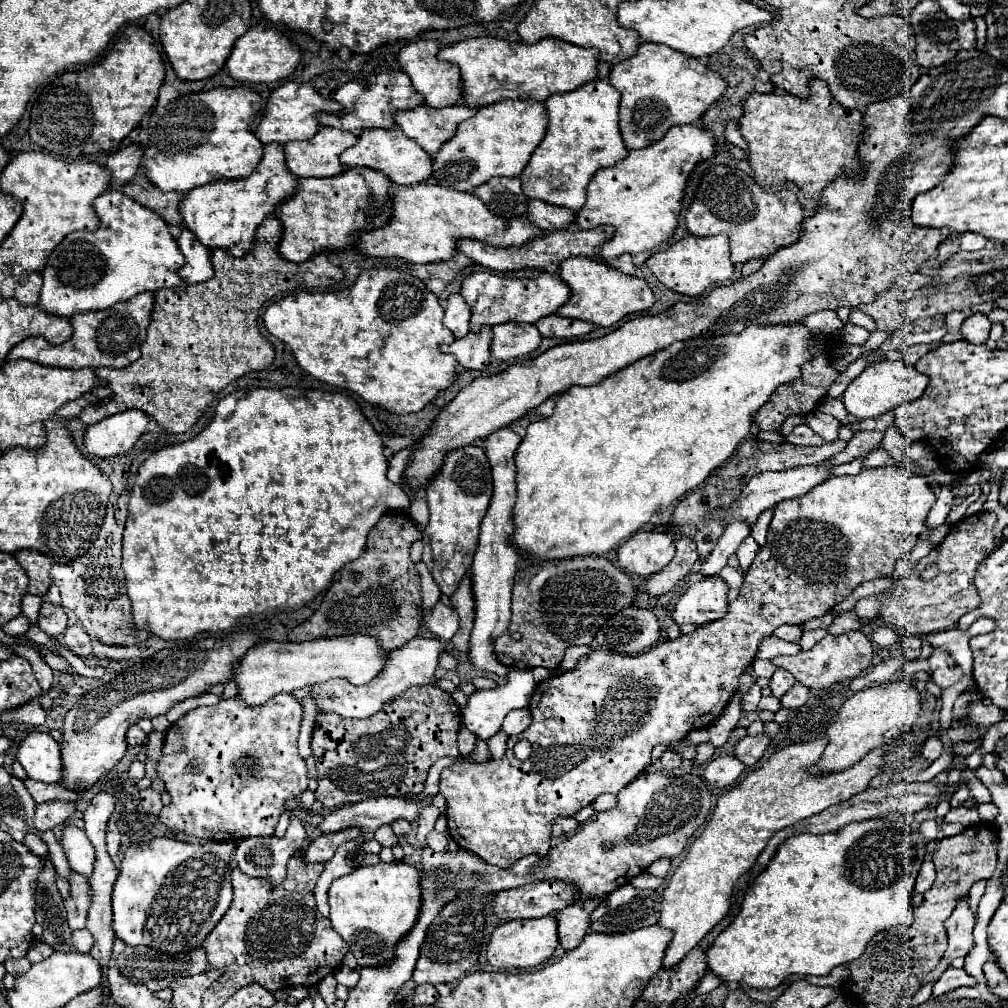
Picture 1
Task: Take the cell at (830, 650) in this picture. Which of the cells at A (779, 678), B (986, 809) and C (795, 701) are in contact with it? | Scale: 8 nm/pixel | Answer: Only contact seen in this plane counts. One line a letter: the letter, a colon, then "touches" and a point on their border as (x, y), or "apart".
A: touches (786, 671)
B: apart
C: touches (803, 685)

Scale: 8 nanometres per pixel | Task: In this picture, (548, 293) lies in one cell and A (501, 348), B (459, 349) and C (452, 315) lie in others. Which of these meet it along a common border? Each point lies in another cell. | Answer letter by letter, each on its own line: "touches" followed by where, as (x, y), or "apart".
A: touches (513, 321)
B: touches (480, 328)
C: touches (469, 309)

